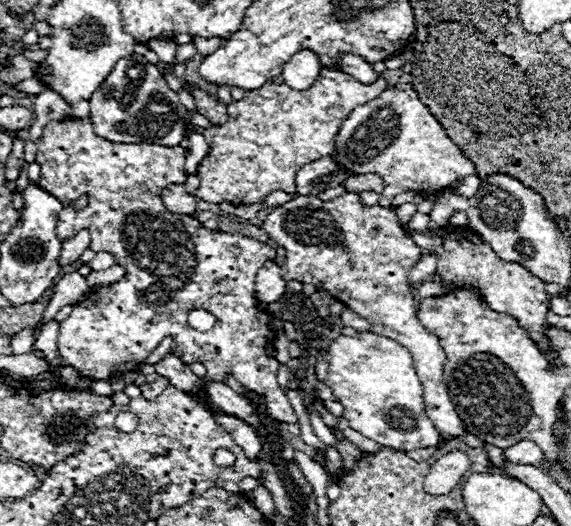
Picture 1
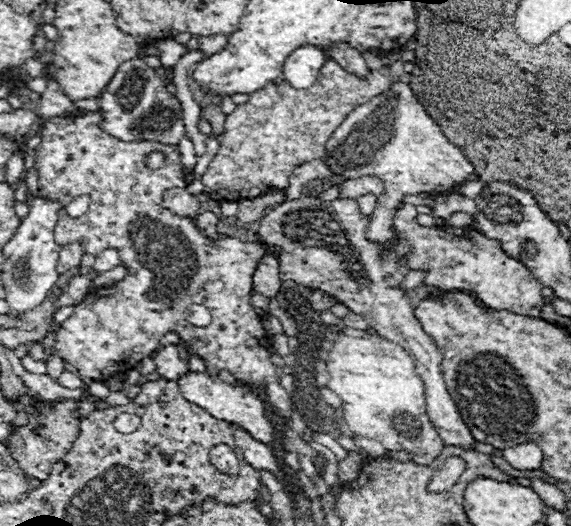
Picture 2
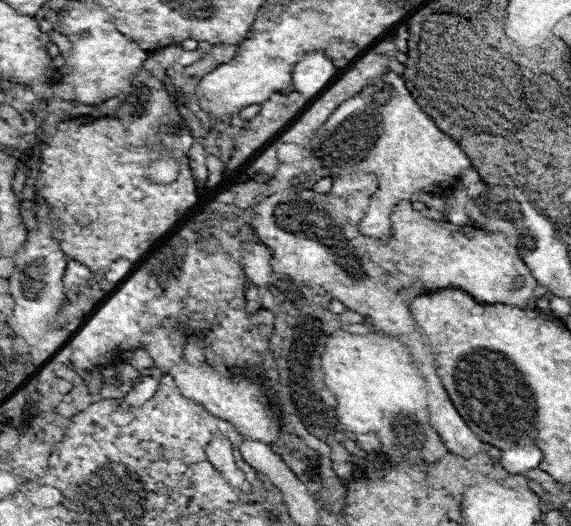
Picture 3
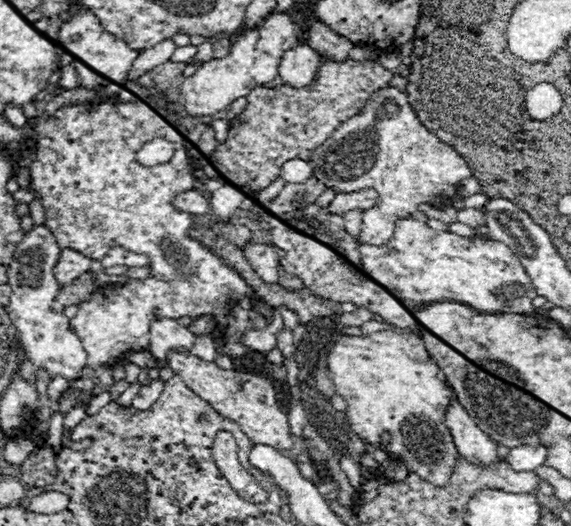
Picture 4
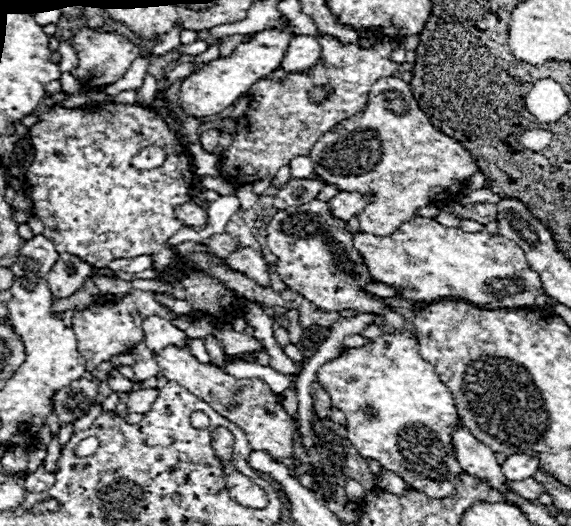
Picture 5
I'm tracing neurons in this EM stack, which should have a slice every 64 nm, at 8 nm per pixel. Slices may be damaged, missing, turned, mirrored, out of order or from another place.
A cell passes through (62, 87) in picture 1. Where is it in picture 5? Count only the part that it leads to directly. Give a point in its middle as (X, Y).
(103, 58)

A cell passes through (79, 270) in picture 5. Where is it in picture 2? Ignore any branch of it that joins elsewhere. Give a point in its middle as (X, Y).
(70, 257)

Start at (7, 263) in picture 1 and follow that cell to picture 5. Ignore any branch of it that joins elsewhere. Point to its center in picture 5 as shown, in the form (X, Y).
(53, 361)

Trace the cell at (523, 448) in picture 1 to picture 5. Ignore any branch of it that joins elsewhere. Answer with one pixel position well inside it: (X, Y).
(517, 467)

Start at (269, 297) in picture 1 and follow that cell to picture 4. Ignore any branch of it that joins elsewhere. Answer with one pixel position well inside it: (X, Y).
(265, 261)

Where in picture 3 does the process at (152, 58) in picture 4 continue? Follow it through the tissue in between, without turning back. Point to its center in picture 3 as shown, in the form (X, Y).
(164, 59)

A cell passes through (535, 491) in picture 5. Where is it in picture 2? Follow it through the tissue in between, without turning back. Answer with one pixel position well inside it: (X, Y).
(387, 515)

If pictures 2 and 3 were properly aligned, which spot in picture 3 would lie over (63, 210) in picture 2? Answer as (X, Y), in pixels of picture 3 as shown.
(71, 220)

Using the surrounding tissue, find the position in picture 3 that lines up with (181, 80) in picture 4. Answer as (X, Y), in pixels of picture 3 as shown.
(191, 84)

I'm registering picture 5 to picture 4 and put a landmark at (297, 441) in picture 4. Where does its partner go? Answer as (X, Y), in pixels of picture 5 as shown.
(294, 445)

